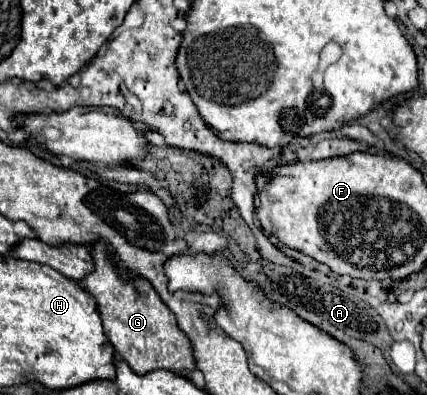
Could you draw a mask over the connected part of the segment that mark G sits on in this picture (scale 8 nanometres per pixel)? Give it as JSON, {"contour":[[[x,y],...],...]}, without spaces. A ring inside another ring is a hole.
{"contour":[[[95,243],[89,249],[95,259],[95,271],[83,279],[83,285],[99,303],[105,335],[115,347],[117,355],[125,363],[129,363],[129,367],[137,375],[145,375],[155,369],[167,369],[171,373],[191,377],[195,369],[193,347],[187,341],[187,335],[175,323],[175,315],[169,311],[167,305],[163,305],[155,289],[143,279],[137,279],[139,289],[137,283],[123,281],[117,275],[113,259],[105,257],[105,247],[101,243]]]}

